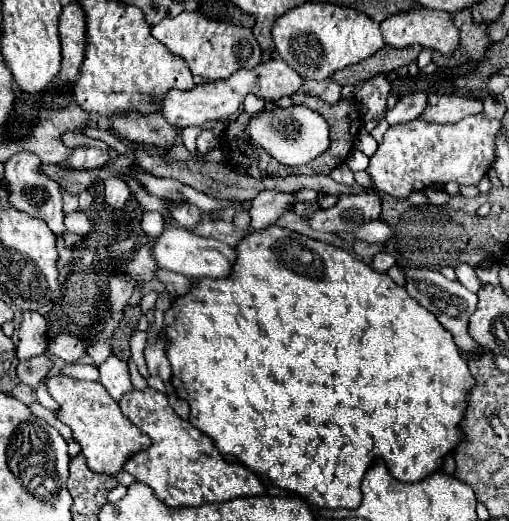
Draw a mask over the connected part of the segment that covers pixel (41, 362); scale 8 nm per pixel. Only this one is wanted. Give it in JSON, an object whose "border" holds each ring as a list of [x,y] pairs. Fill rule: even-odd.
{"border":[[[44,353],[42,355],[36,355],[36,357],[30,357],[30,359],[24,359],[18,363],[16,367],[16,373],[18,373],[18,379],[24,383],[24,385],[30,385],[32,389],[38,387],[38,383],[42,379],[46,379],[48,371],[54,367],[54,361],[48,359]]]}

